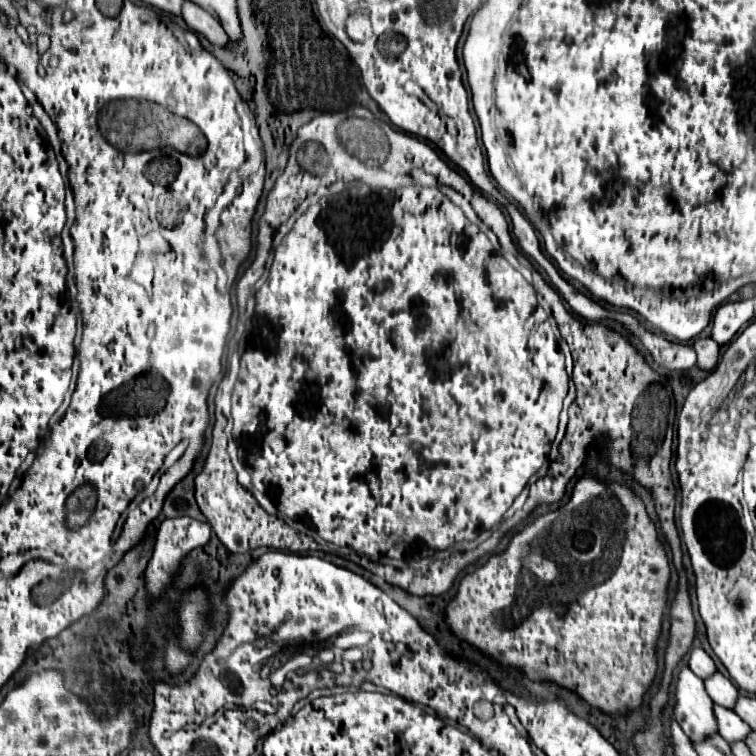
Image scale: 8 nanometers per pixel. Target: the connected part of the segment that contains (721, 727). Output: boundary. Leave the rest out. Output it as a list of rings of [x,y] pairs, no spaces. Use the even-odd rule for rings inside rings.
[[[714,706],[716,718],[718,718],[718,732],[728,742],[744,742],[750,734],[750,726],[740,720],[740,716],[728,708]]]

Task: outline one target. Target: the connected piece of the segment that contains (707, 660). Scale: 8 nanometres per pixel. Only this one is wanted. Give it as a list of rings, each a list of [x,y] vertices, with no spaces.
[[[692,648],[688,666],[690,666],[690,670],[692,670],[698,678],[702,678],[702,680],[706,680],[706,678],[710,678],[712,674],[716,674],[716,664],[714,664],[714,660],[712,660],[702,648]]]

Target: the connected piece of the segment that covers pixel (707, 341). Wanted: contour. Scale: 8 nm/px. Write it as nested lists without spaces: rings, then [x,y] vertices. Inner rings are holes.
[[[700,338],[694,342],[694,350],[698,354],[698,368],[702,370],[712,370],[718,362],[718,354],[720,354],[720,346],[712,340],[712,338]]]

